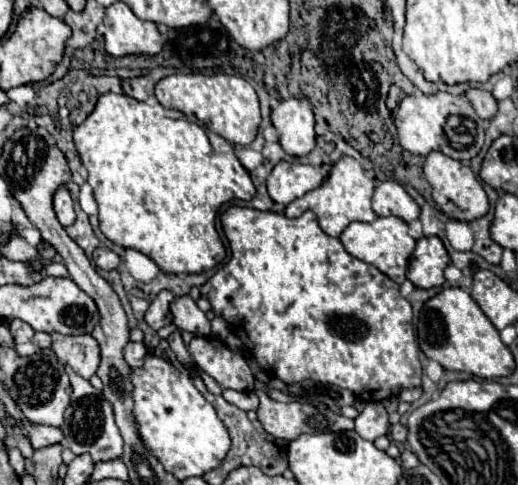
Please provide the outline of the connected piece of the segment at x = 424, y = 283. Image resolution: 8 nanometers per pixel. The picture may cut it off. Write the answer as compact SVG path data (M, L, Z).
M423 237L409 259L407 279L419 289L433 289L445 283L445 267L451 263L449 253L439 237Z

